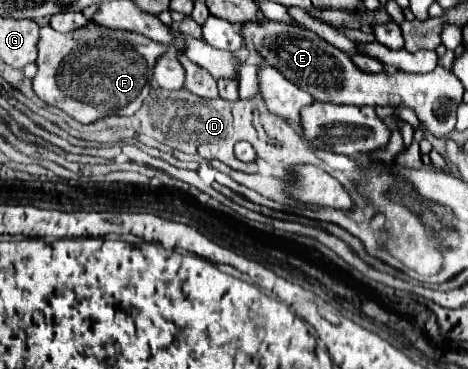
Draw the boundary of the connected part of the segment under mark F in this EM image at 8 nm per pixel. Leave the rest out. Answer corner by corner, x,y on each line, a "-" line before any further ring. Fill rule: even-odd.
94,21
72,33
58,33
46,25
40,29
34,91
80,123
92,123
112,113
134,115
150,91
156,57
164,51
164,45
152,43
144,35
106,29

